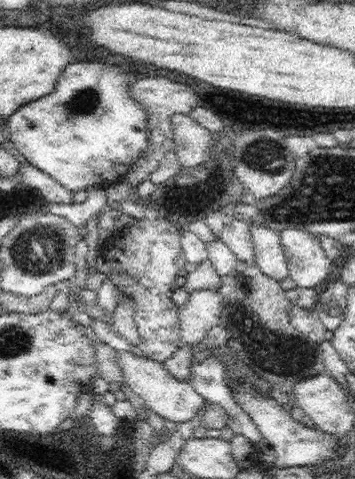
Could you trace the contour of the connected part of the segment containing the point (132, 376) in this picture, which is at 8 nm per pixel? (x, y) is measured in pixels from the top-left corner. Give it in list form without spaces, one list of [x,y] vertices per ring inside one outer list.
[[[131,350],[117,351],[116,355],[126,390],[136,393],[156,414],[175,423],[189,421],[197,415],[204,403],[201,395],[188,381],[178,380],[171,375],[163,362],[151,360],[145,354],[137,356]]]

